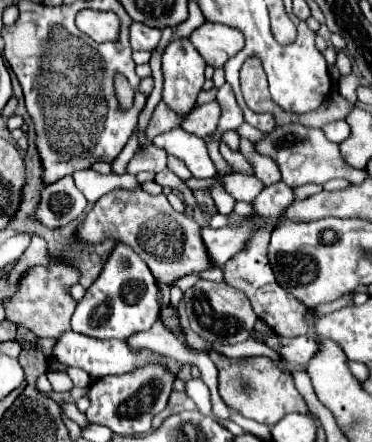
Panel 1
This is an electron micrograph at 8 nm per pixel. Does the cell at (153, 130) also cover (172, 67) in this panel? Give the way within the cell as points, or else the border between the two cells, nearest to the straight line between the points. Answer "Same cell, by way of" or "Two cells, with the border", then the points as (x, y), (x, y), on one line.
Two cells, with the border (162, 100), (171, 109), (173, 109), (173, 111), (176, 111), (180, 114), (188, 114)

